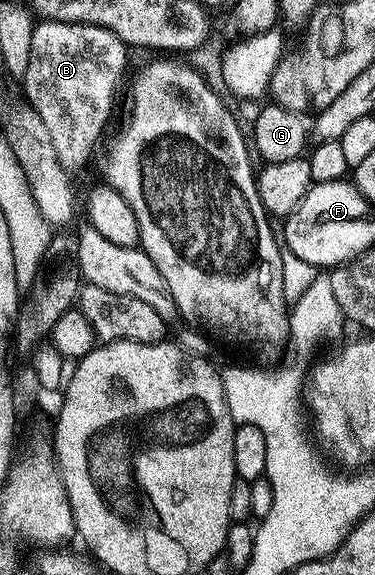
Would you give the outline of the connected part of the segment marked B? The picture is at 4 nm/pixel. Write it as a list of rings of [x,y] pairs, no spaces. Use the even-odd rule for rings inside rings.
[[[43,20],[35,24],[32,59],[24,78],[24,97],[52,135],[60,163],[75,171],[89,159],[94,144],[110,121],[114,96],[126,69],[128,47],[112,31],[99,25]]]

